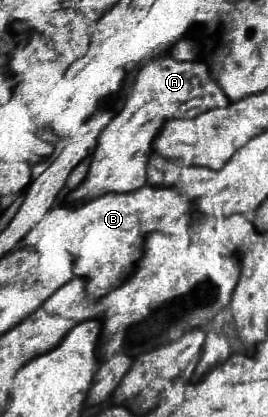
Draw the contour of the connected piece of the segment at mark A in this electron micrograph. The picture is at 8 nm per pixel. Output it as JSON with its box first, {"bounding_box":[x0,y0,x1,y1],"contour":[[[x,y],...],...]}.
{"bounding_box":[64,56,230,206],"contour":[[[162,56],[156,58],[154,66],[152,62],[144,66],[140,76],[144,78],[136,82],[136,86],[132,86],[124,108],[100,132],[90,170],[80,186],[70,190],[70,194],[64,198],[66,206],[82,206],[88,200],[94,200],[108,192],[124,194],[142,188],[146,184],[146,162],[152,152],[152,140],[166,120],[194,118],[212,108],[230,104],[222,88],[214,82],[208,66],[202,62],[176,62],[170,56]]]}

